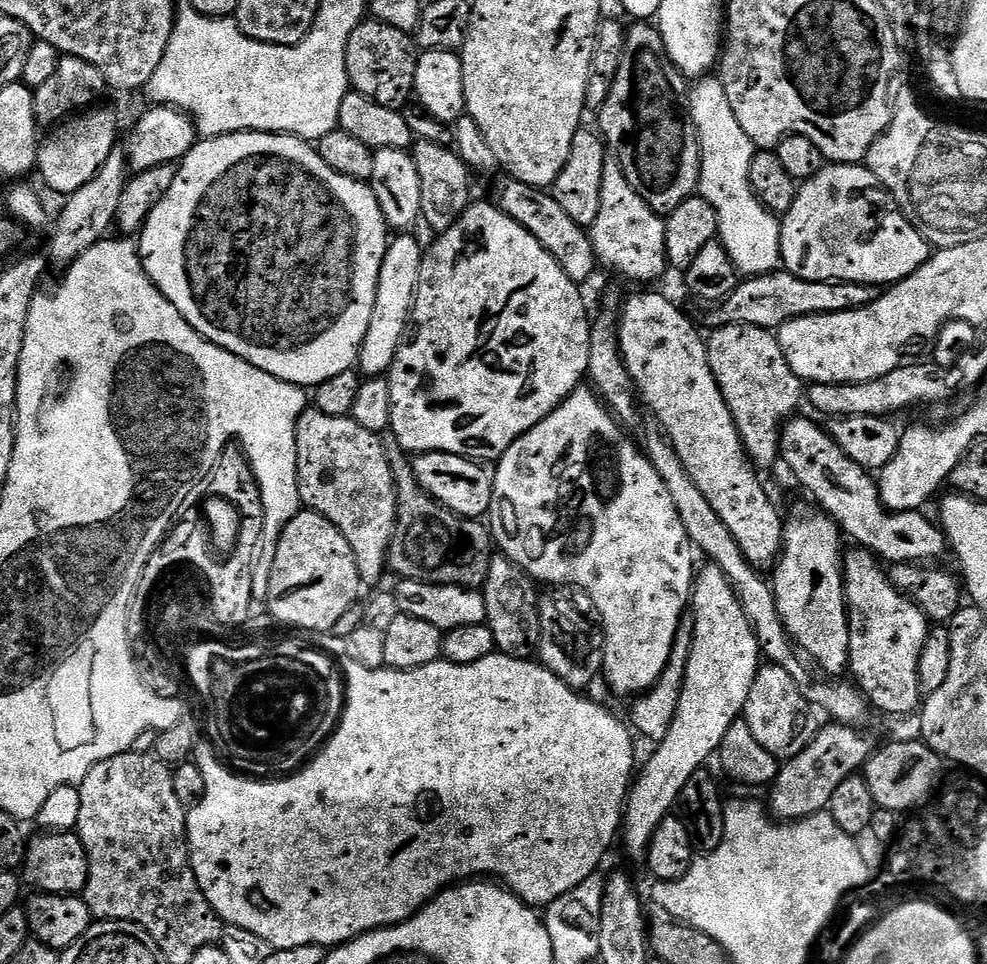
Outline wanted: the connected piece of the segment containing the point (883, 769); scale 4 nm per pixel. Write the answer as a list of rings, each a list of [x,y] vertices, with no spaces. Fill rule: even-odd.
[[[915,739],[896,740],[885,748],[877,747],[869,756],[868,763],[864,765],[862,775],[866,786],[870,786],[870,794],[877,808],[884,808],[897,814],[908,811],[911,813],[919,809],[937,791],[936,783],[940,780],[941,757],[937,756],[923,739]]]

